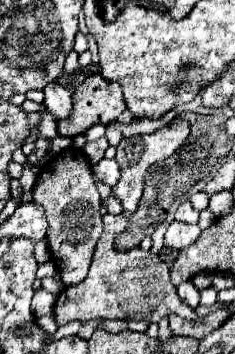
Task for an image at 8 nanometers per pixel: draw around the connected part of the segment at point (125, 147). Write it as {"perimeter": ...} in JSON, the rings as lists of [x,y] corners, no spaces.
{"perimeter":[[[173,121],[169,125],[165,125],[163,129],[151,133],[151,135],[135,135],[135,137],[125,137],[119,147],[117,147],[117,163],[121,167],[121,179],[119,183],[113,187],[113,195],[121,199],[123,203],[123,209],[127,215],[131,215],[135,209],[137,209],[137,203],[141,199],[141,193],[143,193],[143,181],[145,181],[145,173],[147,169],[157,163],[157,161],[163,161],[167,157],[171,157],[183,143],[185,139],[191,135],[191,129],[189,129],[189,123],[187,121]]]}

